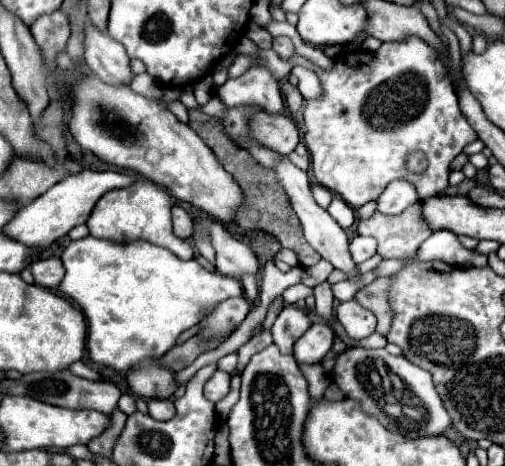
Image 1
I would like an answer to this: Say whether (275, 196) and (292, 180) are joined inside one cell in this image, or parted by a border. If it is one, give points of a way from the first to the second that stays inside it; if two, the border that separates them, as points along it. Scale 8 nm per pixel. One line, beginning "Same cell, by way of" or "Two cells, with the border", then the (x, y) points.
Two cells, with the border (273, 169), (274, 173), (277, 173), (278, 181), (284, 186), (295, 214), (297, 214), (301, 221), (305, 240), (320, 255), (320, 259)

